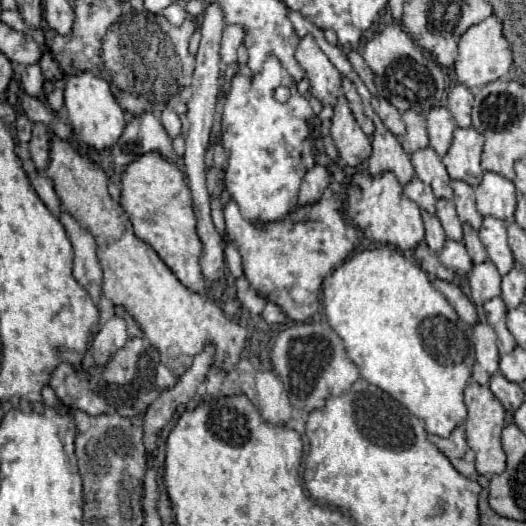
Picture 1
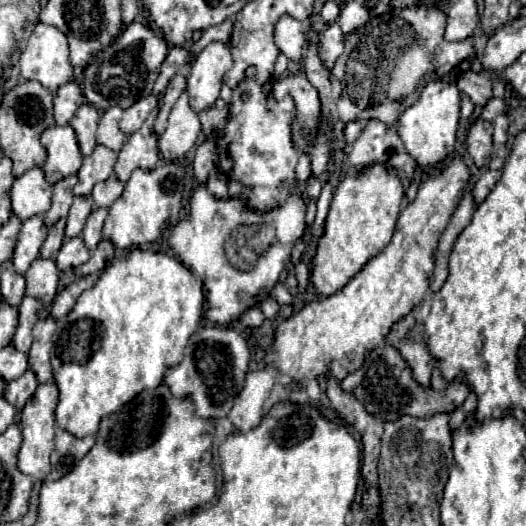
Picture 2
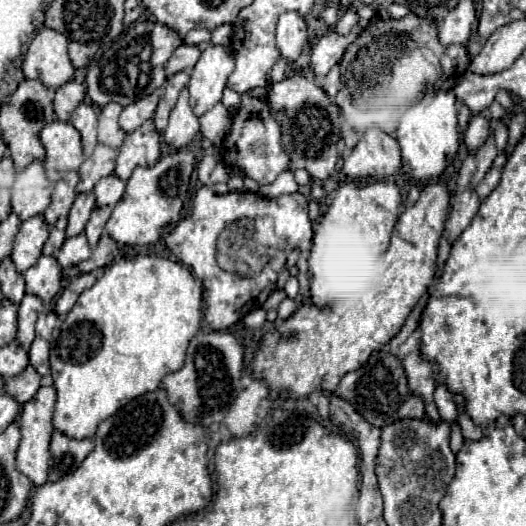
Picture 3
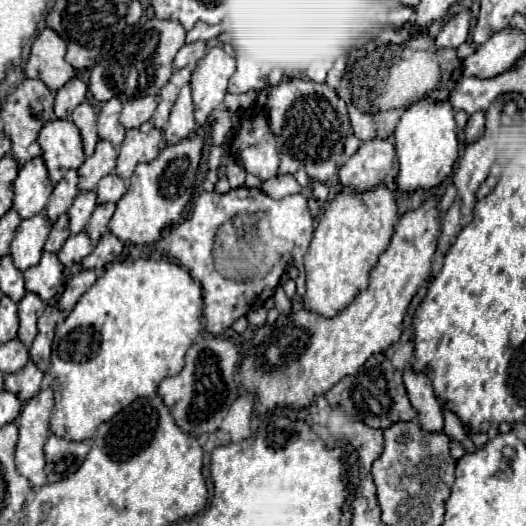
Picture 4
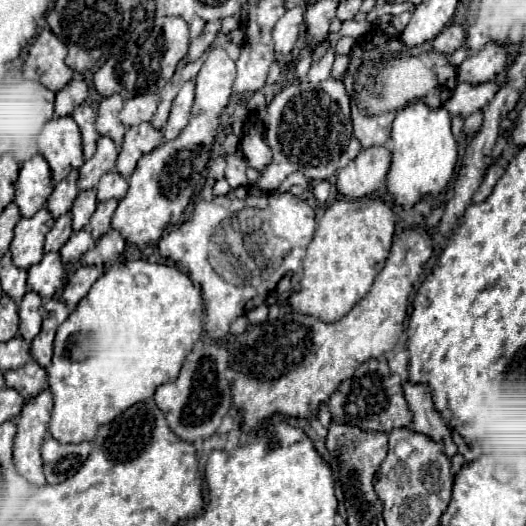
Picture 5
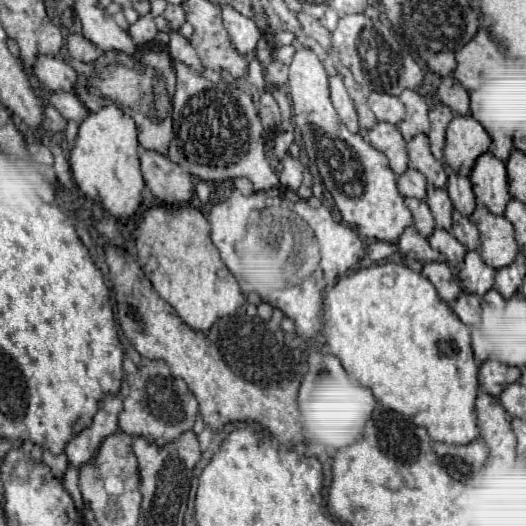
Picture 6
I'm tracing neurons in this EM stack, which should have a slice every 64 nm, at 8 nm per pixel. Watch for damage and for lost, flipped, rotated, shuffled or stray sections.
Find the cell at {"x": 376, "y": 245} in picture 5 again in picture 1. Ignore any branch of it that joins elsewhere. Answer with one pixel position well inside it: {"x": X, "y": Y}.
{"x": 153, "y": 192}

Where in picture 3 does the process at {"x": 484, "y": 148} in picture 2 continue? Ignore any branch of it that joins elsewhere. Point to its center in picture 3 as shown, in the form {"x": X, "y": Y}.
{"x": 478, "y": 131}

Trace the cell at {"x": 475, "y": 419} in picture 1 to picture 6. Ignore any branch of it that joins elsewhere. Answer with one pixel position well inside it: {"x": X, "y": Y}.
{"x": 492, "y": 421}

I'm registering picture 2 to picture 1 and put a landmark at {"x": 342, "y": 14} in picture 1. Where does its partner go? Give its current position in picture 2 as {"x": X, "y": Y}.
{"x": 183, "y": 14}

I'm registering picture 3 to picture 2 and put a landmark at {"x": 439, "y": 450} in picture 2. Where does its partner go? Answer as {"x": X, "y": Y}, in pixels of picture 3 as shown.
{"x": 439, "y": 450}

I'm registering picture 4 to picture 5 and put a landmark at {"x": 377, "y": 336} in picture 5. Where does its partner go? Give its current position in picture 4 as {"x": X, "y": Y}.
{"x": 377, "y": 336}

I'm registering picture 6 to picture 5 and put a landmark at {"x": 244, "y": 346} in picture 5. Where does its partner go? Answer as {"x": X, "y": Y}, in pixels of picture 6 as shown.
{"x": 281, "y": 346}

